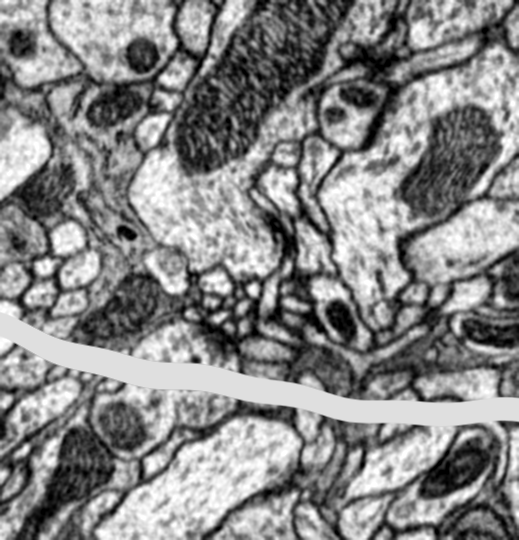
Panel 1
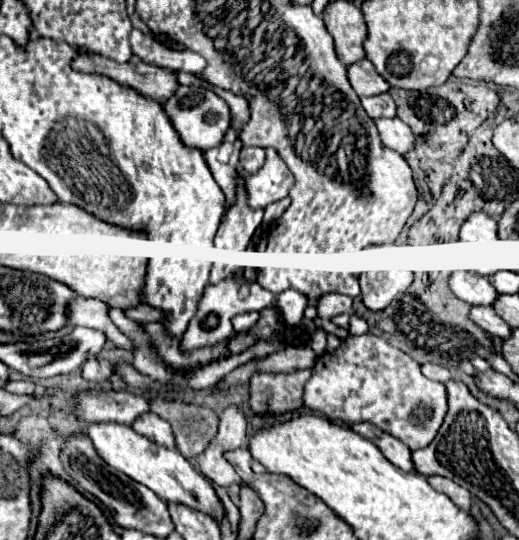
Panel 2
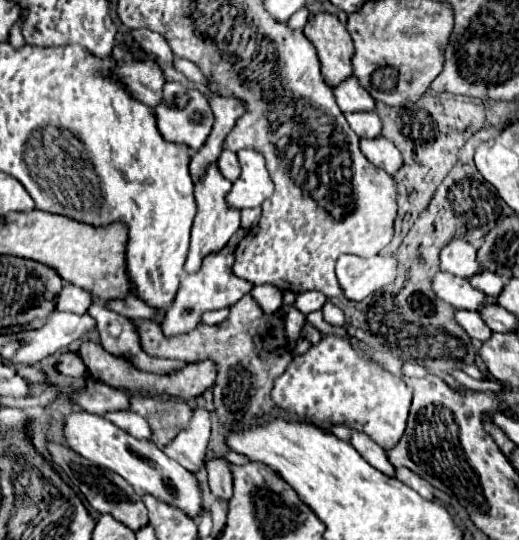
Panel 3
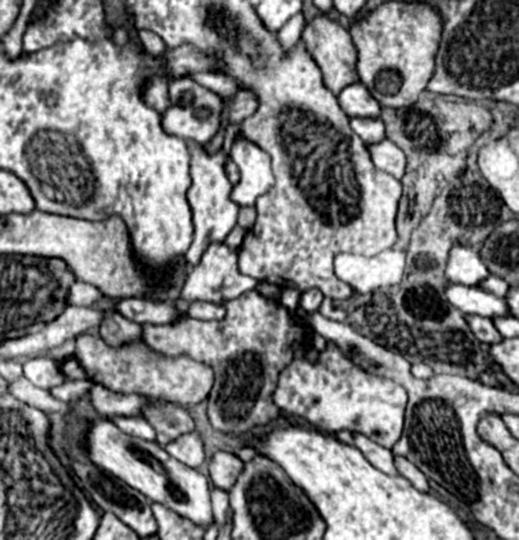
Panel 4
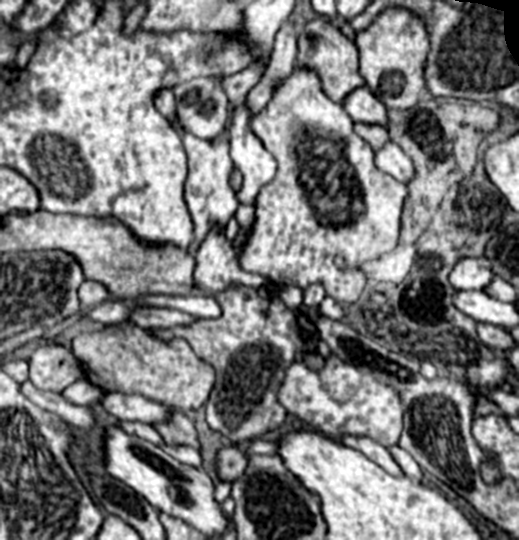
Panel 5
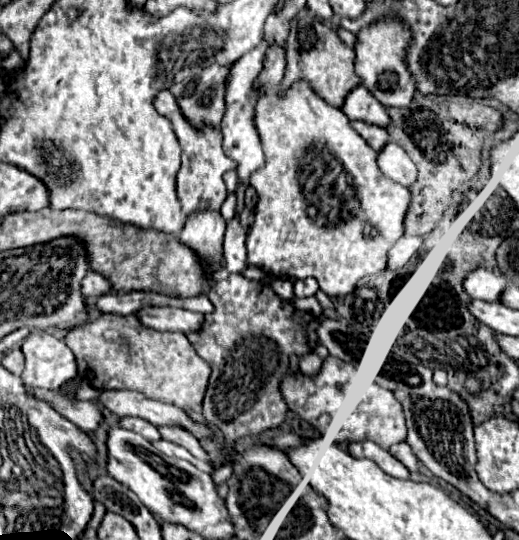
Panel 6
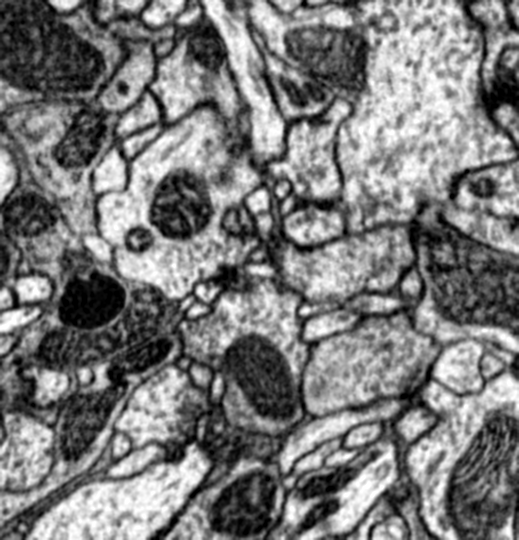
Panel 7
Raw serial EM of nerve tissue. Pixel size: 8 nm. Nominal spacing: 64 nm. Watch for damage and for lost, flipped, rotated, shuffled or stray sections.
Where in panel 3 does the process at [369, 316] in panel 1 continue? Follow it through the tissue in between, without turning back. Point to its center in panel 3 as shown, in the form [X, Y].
[125, 173]

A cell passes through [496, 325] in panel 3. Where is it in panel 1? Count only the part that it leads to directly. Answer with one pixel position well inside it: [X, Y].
[42, 295]

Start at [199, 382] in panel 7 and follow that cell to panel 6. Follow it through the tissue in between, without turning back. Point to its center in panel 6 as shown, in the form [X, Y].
[310, 365]

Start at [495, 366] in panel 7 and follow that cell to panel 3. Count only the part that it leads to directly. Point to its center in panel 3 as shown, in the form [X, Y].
[1, 372]

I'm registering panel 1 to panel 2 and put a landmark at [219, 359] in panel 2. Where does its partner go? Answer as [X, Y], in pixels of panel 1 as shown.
[329, 343]

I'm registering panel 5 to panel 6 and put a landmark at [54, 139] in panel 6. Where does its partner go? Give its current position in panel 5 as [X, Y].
[57, 141]

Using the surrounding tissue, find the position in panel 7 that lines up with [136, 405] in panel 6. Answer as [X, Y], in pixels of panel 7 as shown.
[374, 411]

